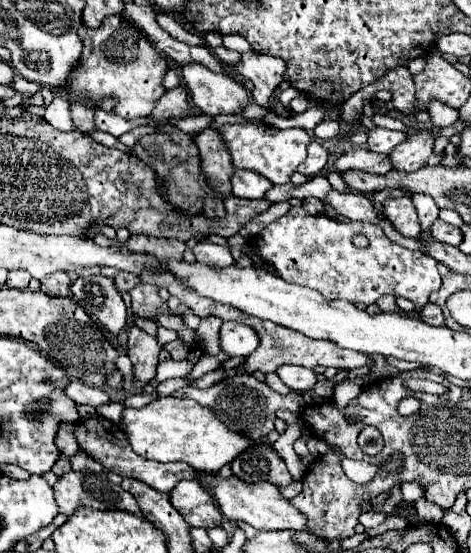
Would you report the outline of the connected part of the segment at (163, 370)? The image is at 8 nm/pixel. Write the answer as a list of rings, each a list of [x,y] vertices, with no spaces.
[[[187,358],[181,361],[167,359],[167,361],[159,363],[155,379],[161,383],[167,379],[182,378],[187,376],[192,368],[193,363]]]

